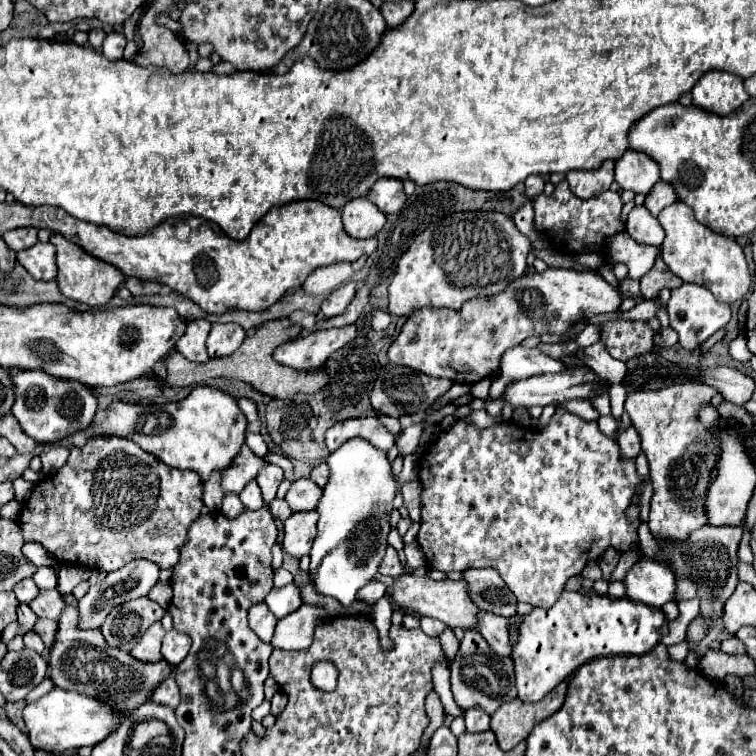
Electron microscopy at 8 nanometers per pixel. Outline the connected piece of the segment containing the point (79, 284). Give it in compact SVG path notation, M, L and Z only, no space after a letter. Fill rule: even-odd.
M53 233L51 235L51 243L57 249L57 267L59 267L57 283L59 283L61 293L65 297L75 299L79 303L85 303L89 307L107 305L111 301L111 297L117 293L117 289L123 285L123 281L125 281L123 273L119 269L111 267L109 263L103 263L101 259L95 259L93 255L83 251L79 245L67 241L63 235Z

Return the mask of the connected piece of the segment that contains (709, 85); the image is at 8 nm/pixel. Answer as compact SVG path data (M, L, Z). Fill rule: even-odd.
M709 71L705 73L691 91L693 107L715 115L729 115L739 109L747 99L743 79L727 71Z

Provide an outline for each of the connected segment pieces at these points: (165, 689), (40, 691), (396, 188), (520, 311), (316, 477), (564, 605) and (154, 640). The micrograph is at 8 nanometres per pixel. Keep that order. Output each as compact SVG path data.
M169 665L169 675L155 687L151 701L163 703L163 705L169 705L169 707L179 705L179 685L175 681L175 665Z
M45 677L45 679L35 687L35 691L31 691L31 693L26 696L24 699L25 703L29 704L31 701L35 701L35 699L43 697L47 691L51 691L51 687L55 687L55 685L53 685L53 681L51 681L51 677Z
M381 179L375 183L367 195L385 215L399 213L405 203L405 191L403 181L399 179Z
M547 269L543 273L521 275L521 279L511 281L501 293L469 299L459 311L435 307L413 311L389 347L389 359L391 363L417 369L429 377L477 383L495 373L503 353L521 345L523 339L543 333L563 335L571 331L575 321L617 311L619 305L619 289L611 287L595 271Z
M325 461L319 463L319 465L311 471L311 479L313 479L319 487L325 487L325 485L327 485L327 479L329 479L329 467L327 467Z
M565 591L549 609L537 609L521 619L519 641L511 659L515 665L517 697L527 703L541 701L561 681L569 679L581 665L605 655L643 655L651 651L665 629L665 613L627 597L611 599L607 595L585 595Z
M155 623L147 629L147 633L141 637L141 643L131 651L131 655L137 661L143 663L157 663L163 659L161 655L161 639L165 635L165 629L161 627L161 623Z

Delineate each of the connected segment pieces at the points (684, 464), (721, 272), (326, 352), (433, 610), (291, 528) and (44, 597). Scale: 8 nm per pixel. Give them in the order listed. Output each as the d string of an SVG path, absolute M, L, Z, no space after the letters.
M695 383L685 385L669 385L657 391L629 391L625 399L625 411L629 413L629 419L633 421L633 427L637 429L641 437L641 447L649 461L649 471L653 479L653 496L650 502L650 511L647 521L651 535L659 539L671 539L671 541L685 541L691 531L701 529L709 525L707 513L705 513L705 499L707 489L713 479L713 471L719 461L719 441L715 435L699 421L699 409L705 407L711 401L711 389L709 387L695 387Z
M677 201L669 207L665 207L657 215L661 227L665 229L665 241L661 245L661 257L669 265L669 269L681 277L685 283L697 283L705 285L721 303L735 303L749 295L751 289L751 275L745 261L745 253L741 245L731 239L723 237L709 227L703 227L697 219L693 209Z
M345 325L339 329L321 329L311 335L299 337L275 349L273 357L293 369L313 369L323 365L329 355L357 337L357 325Z
M413 573L395 577L393 585L385 587L385 597L395 603L399 609L403 609L405 613L413 613L413 615L421 615L421 617L435 617L443 623L447 623L451 629L461 627L473 627L475 629L475 613L479 611L475 607L475 603L471 603L471 599L467 599L467 591L465 591L467 583L461 581L451 581L451 579L441 579L441 581L433 581L431 577L415 577Z
M305 511L305 513L293 513L285 521L285 539L283 547L293 557L309 555L313 539L317 535L317 511Z
M49 589L49 591L39 591L39 595L29 603L29 607L33 609L33 613L37 617L47 617L47 619L59 619L59 615L63 613L63 597L59 595L57 589Z

